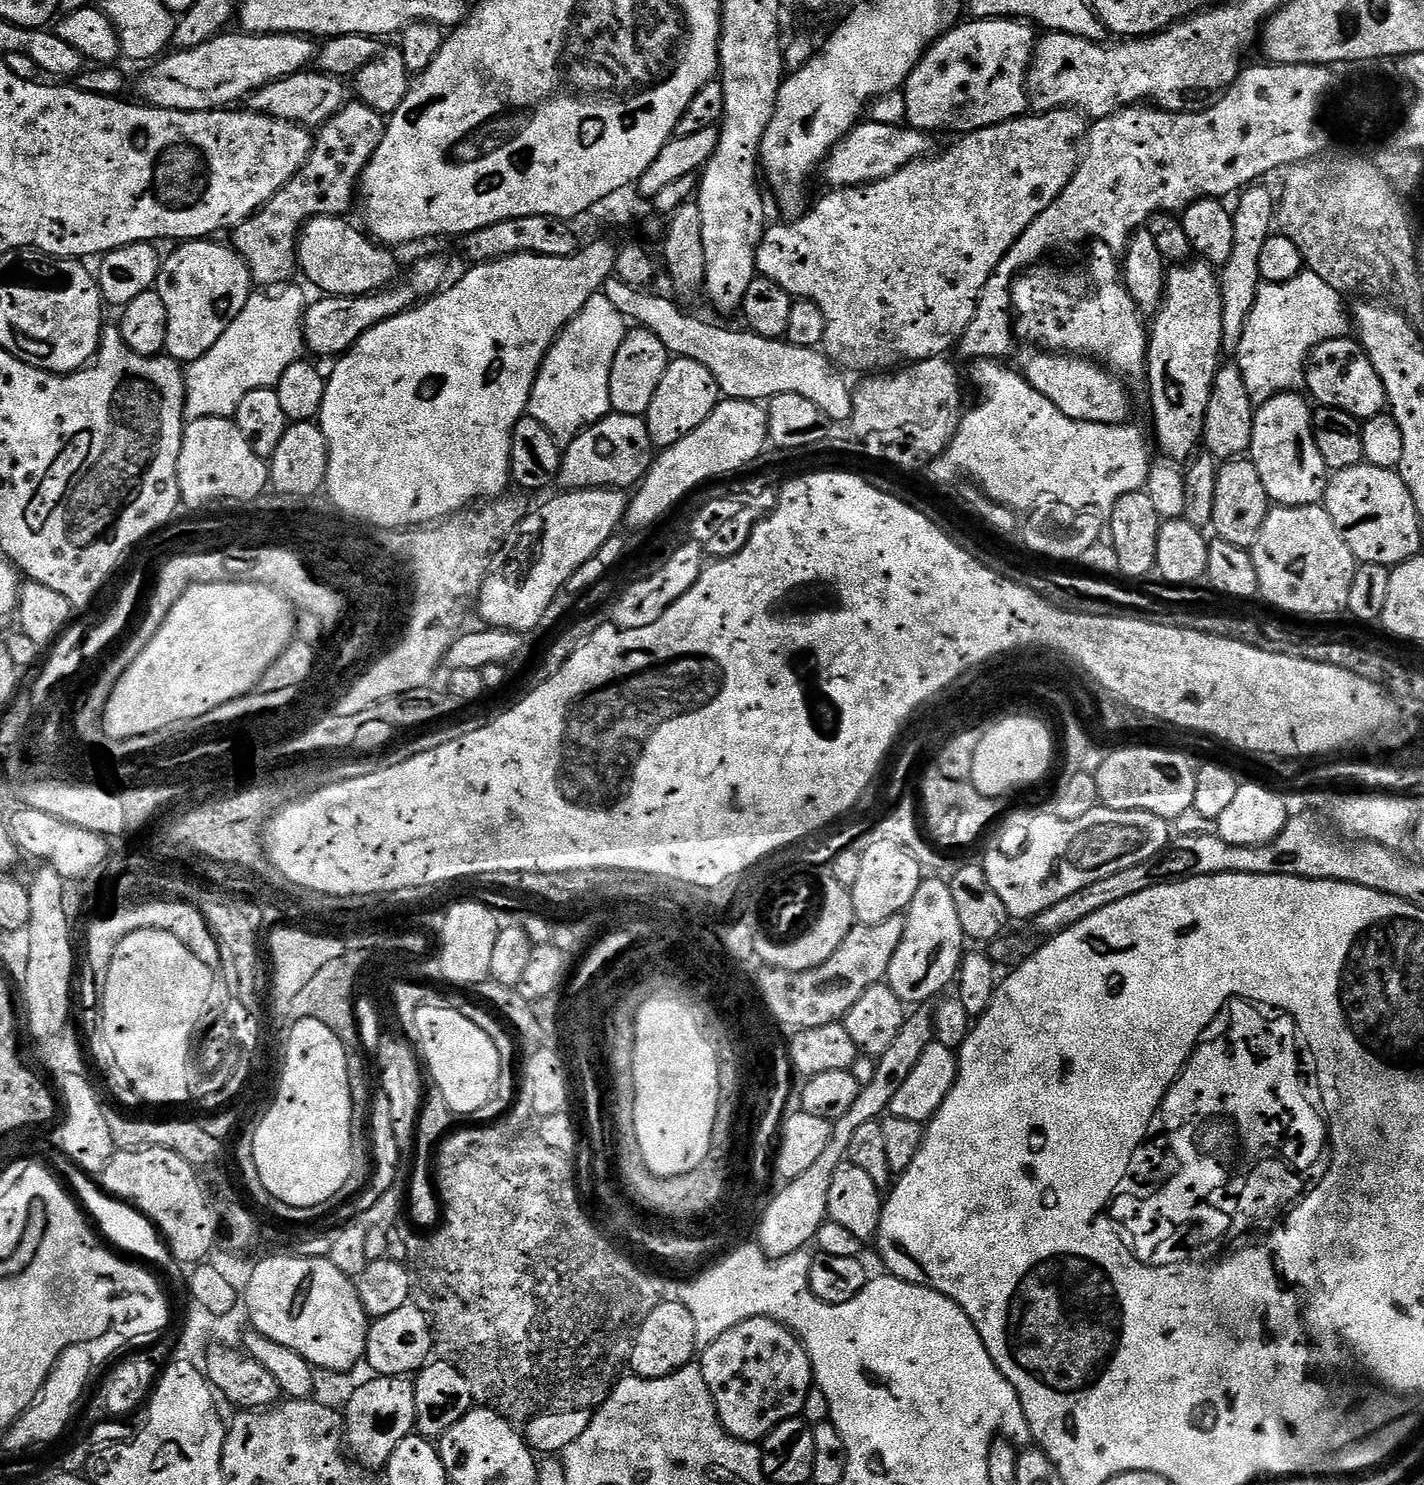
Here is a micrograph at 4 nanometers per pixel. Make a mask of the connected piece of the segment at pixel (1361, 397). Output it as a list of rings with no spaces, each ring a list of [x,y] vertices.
[[[1352,338],[1327,340],[1319,344],[1308,355],[1308,362],[1302,373],[1303,383],[1308,384],[1307,395],[1321,408],[1333,408],[1350,414],[1361,422],[1381,415],[1385,411],[1388,399],[1382,380],[1370,366],[1370,360],[1364,348]]]

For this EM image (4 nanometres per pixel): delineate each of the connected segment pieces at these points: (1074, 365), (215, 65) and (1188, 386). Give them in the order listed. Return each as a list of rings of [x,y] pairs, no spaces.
[[[1040,350],[1024,364],[1023,379],[1038,394],[1050,398],[1066,418],[1074,418],[1082,422],[1094,422],[1095,424],[1127,424],[1128,417],[1128,392],[1124,389],[1125,381],[1119,375],[1113,374],[1107,368],[1075,354],[1049,354]]]
[[[235,30],[184,51],[174,50],[159,57],[140,80],[139,99],[154,108],[183,112],[215,112],[243,101],[270,82],[305,71],[315,61],[315,39],[294,34],[253,36]]]
[[[1192,263],[1167,269],[1160,309],[1154,313],[1156,321],[1150,324],[1148,337],[1146,381],[1152,395],[1152,428],[1164,455],[1161,457],[1172,462],[1187,461],[1197,451],[1195,448],[1204,434],[1204,415],[1216,369],[1222,364],[1219,360],[1224,338],[1220,281],[1213,265]]]

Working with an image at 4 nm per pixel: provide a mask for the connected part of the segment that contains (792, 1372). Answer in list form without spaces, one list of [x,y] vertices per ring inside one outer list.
[[[752,1314],[748,1319],[729,1326],[726,1334],[715,1337],[709,1344],[712,1345],[698,1356],[698,1363],[706,1378],[706,1386],[710,1386],[720,1424],[731,1436],[746,1444],[756,1444],[768,1437],[782,1422],[797,1419],[803,1413],[806,1394],[814,1386],[812,1363],[804,1343],[785,1324],[779,1324],[763,1314]]]

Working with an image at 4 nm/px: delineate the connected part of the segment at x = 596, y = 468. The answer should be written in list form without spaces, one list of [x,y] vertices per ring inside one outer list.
[[[609,414],[604,418],[608,421],[608,428],[604,428],[604,432],[592,432],[587,428],[572,439],[576,448],[570,448],[572,460],[568,460],[568,472],[563,472],[564,479],[560,482],[565,489],[596,488],[596,476],[600,476],[600,472],[608,472],[608,460],[604,460],[604,444],[608,444],[608,440],[612,440],[612,488],[635,489],[648,473],[654,459],[654,449],[647,419],[644,416],[619,414]]]

